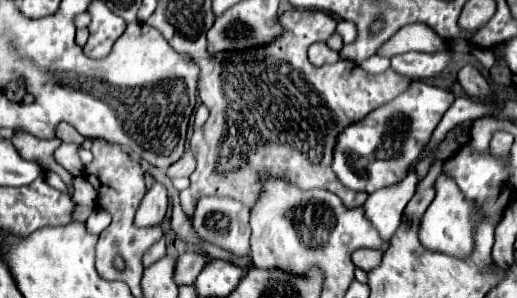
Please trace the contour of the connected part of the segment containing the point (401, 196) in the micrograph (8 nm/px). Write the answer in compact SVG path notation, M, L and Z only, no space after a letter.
M412 171L398 185L370 193L368 199L362 203L366 217L378 231L382 231L382 237L390 239L394 235L400 217L404 213L404 207L416 191L416 185L418 185L418 173Z

